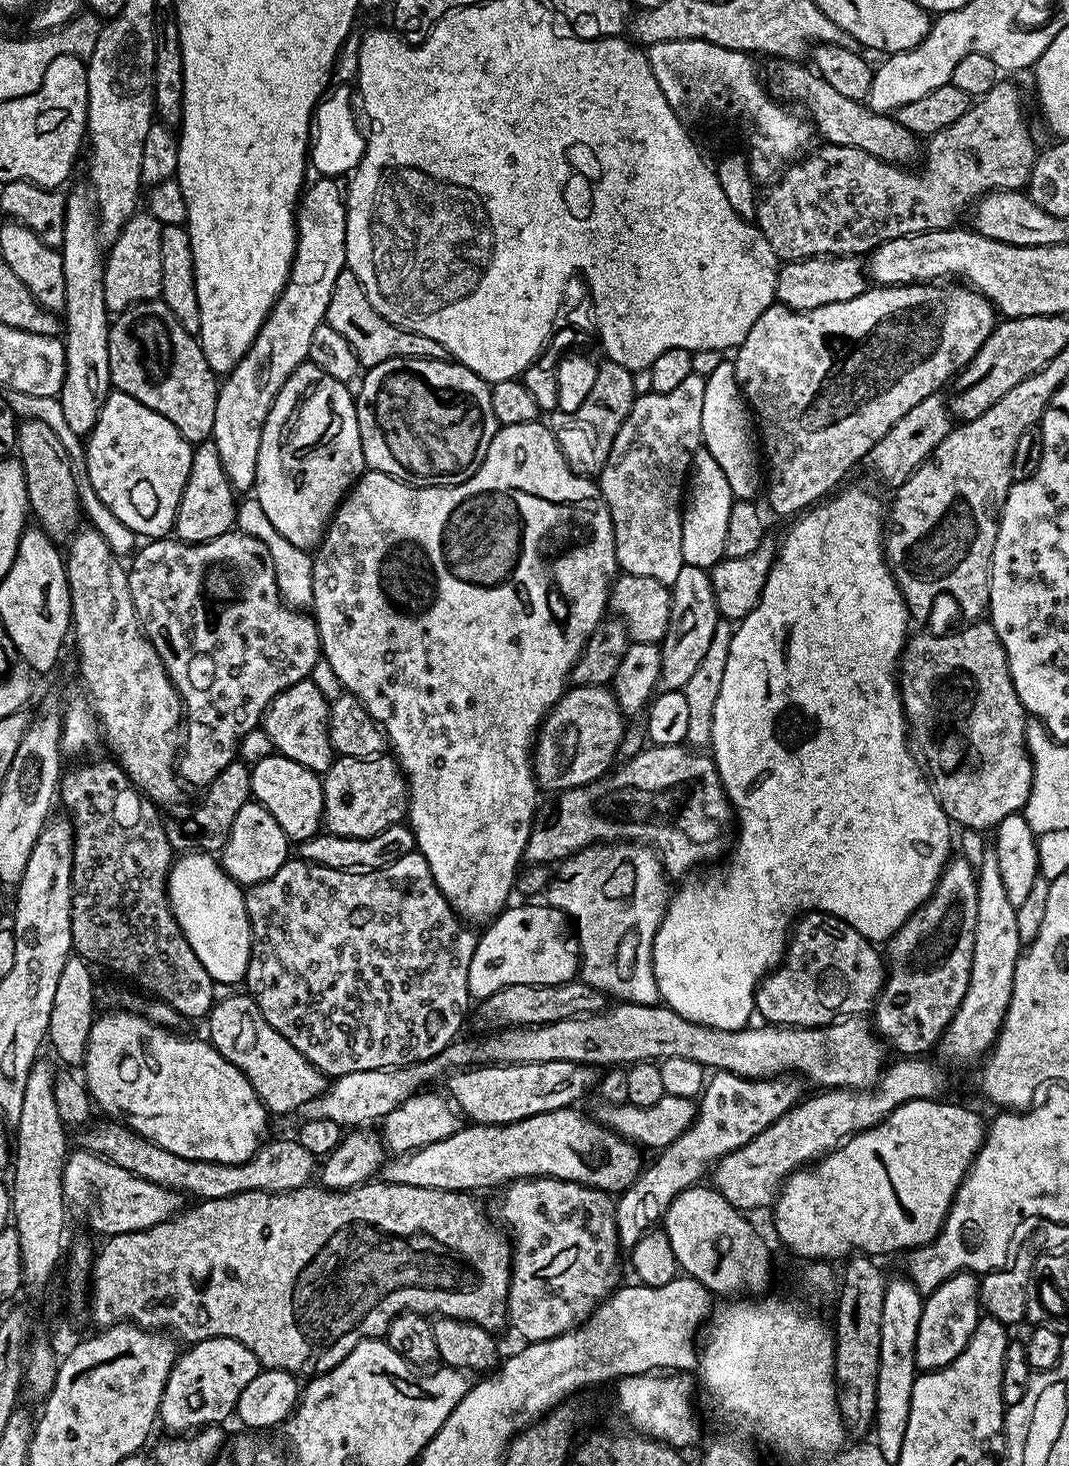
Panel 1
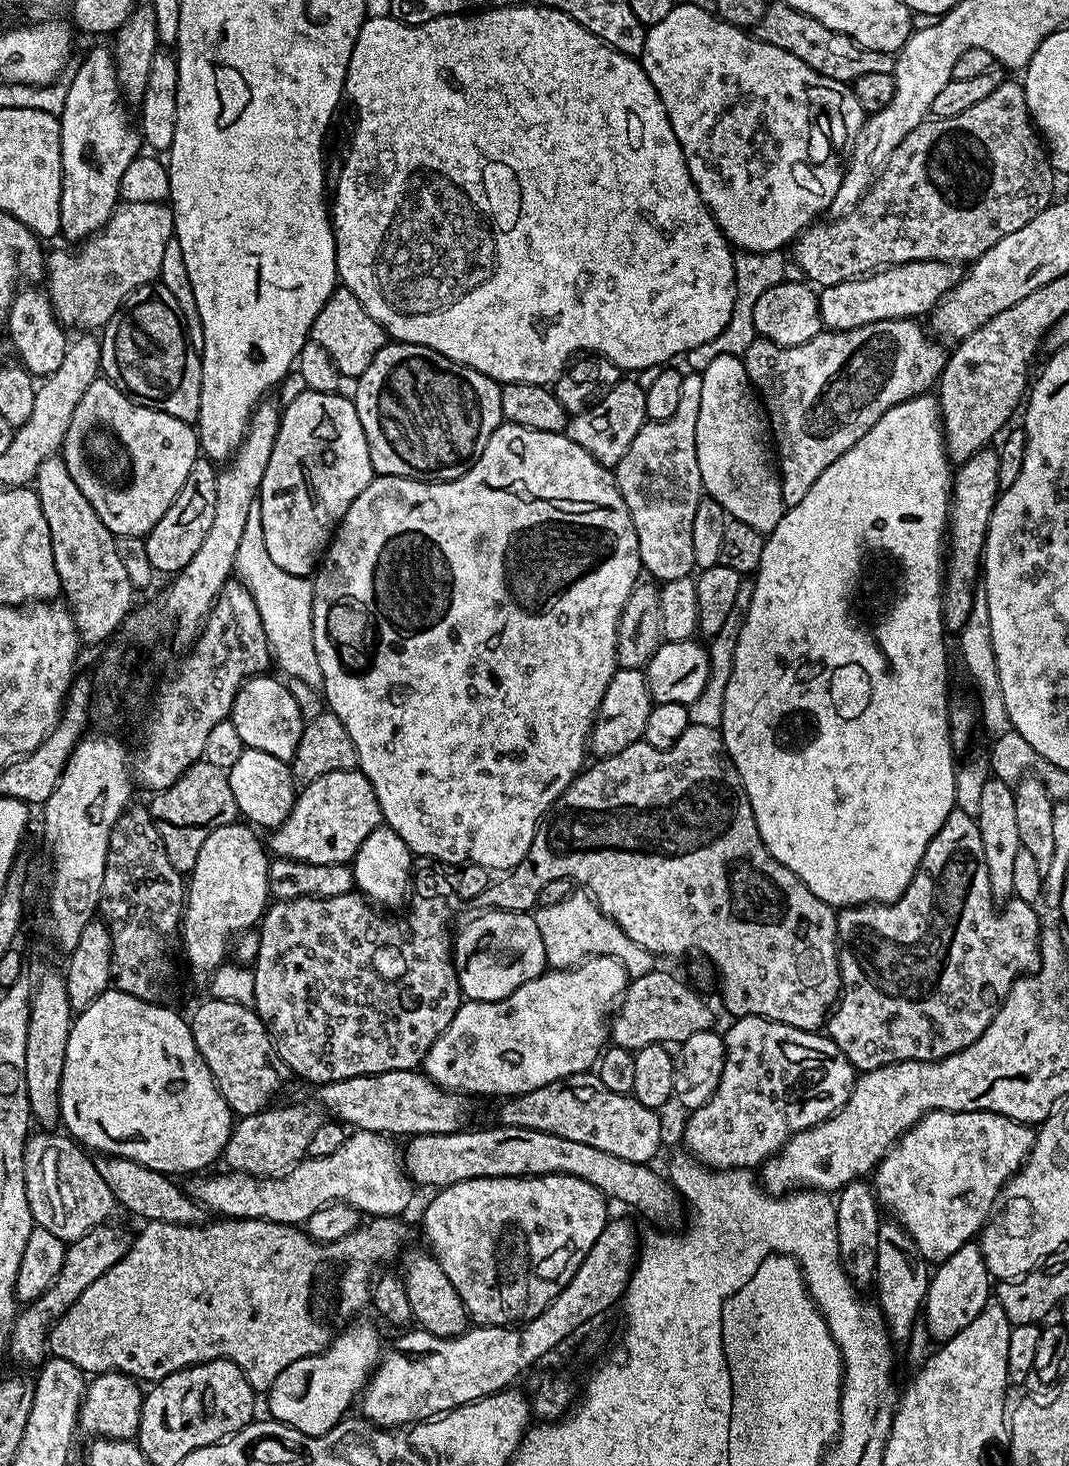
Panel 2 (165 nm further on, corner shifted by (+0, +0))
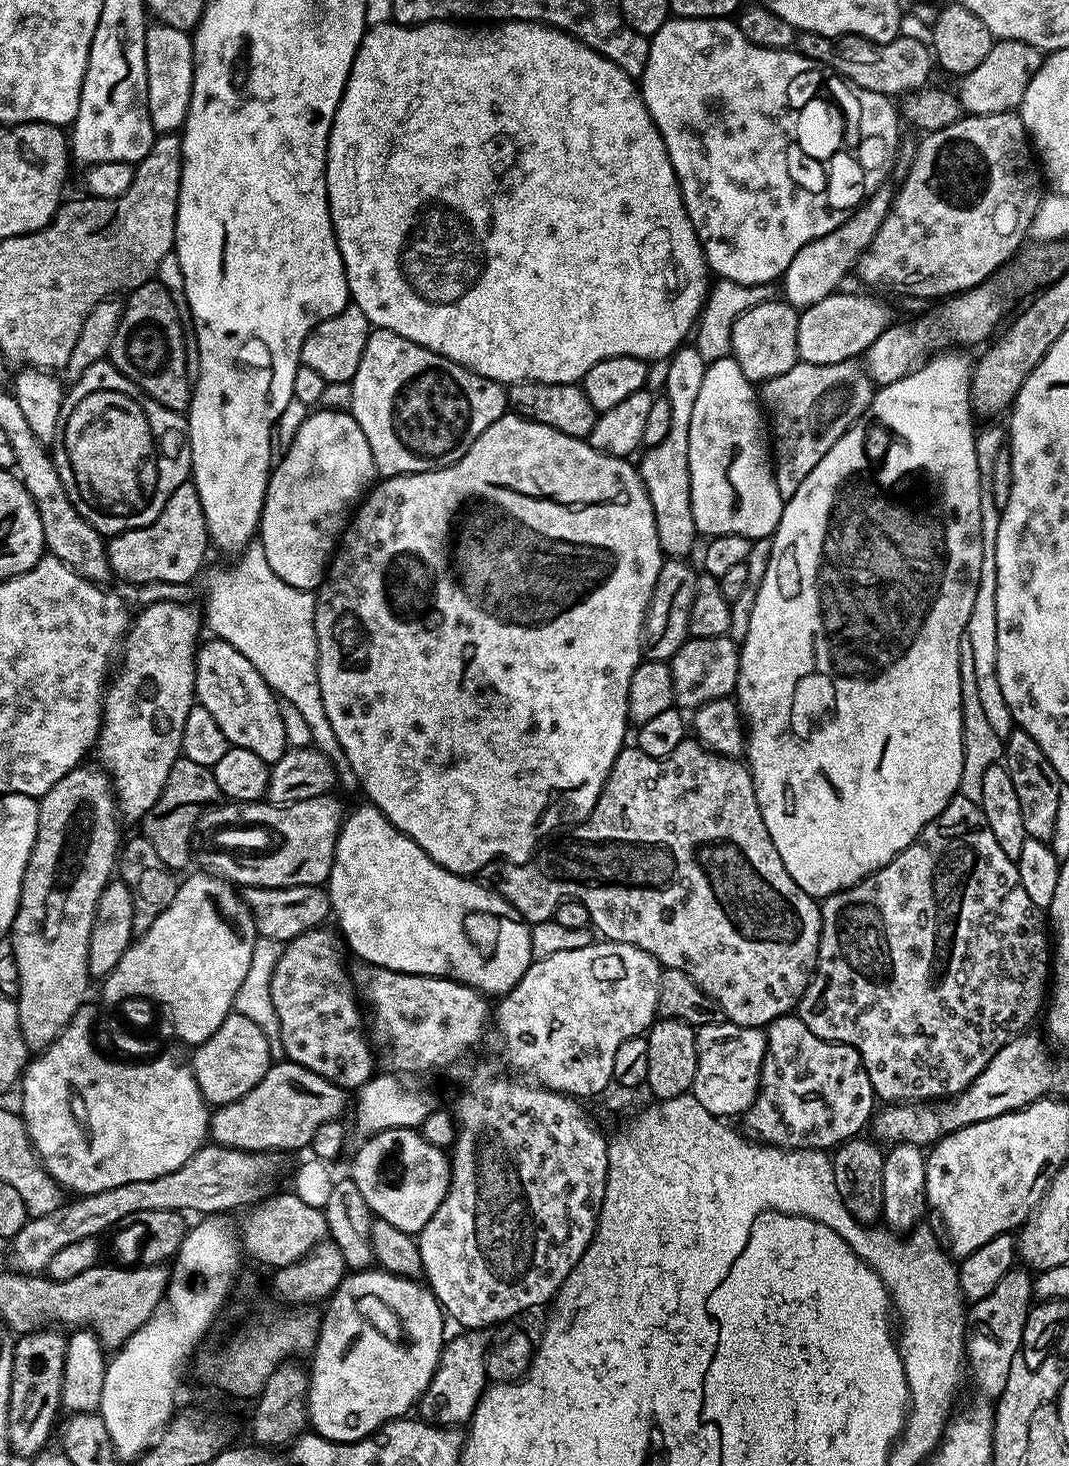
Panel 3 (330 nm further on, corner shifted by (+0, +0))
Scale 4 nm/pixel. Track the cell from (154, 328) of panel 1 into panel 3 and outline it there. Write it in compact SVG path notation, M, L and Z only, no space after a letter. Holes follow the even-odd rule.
M155 278L131 289L127 296L129 308L127 304L127 307L120 313L118 330L114 330L114 342L110 346L107 359L112 361L112 365L118 371L126 374L126 378L130 378L130 382L137 384L151 400L175 412L187 413L188 404L192 401L193 389L193 385L190 383L190 372L188 376L190 354L184 349L186 329L180 321L178 306L174 306L174 298L170 298L166 286L162 286L160 281Z

